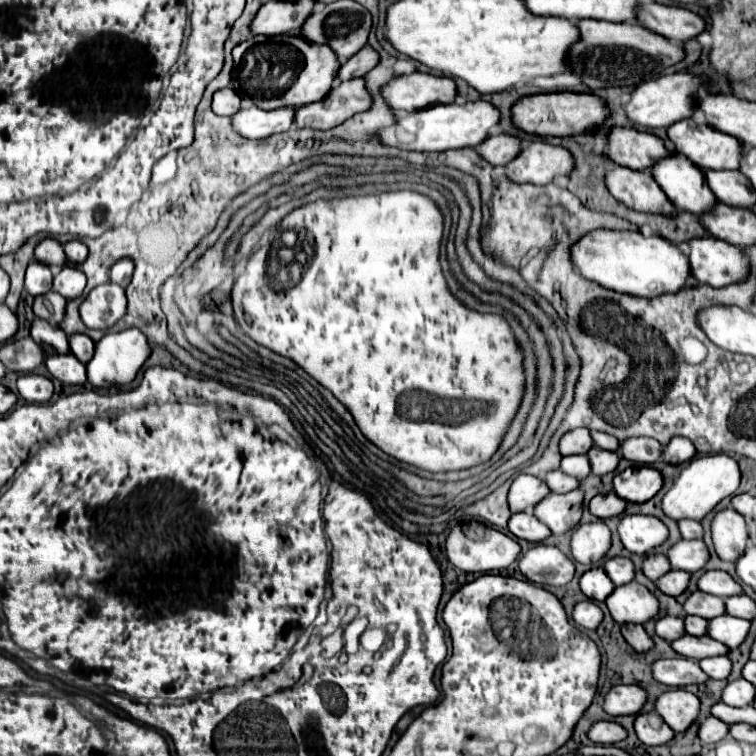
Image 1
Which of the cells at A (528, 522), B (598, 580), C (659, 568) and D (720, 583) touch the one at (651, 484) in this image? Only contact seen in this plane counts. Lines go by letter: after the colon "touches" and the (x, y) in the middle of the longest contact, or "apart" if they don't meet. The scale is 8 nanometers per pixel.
A: apart
B: apart
C: apart
D: apart

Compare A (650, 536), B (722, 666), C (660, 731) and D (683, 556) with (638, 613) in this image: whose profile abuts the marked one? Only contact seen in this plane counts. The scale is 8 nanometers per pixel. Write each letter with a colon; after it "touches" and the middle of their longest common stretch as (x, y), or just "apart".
A: apart
B: apart
C: apart
D: apart

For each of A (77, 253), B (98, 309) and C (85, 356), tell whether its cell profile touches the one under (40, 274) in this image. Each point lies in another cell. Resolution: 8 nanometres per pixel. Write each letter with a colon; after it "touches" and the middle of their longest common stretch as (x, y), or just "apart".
A: apart
B: apart
C: apart

